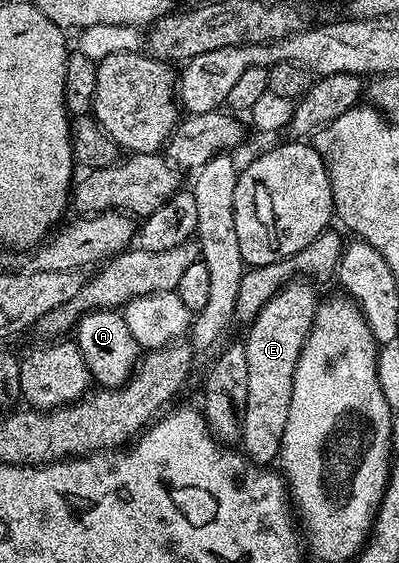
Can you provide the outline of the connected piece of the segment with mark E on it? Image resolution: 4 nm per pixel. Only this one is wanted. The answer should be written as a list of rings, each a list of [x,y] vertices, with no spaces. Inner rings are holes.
[[[307,280],[288,282],[246,327],[243,347],[249,364],[249,397],[243,413],[241,450],[259,468],[274,463],[279,456],[285,420],[289,418],[289,396],[293,396],[293,372],[315,319],[317,297],[311,285]]]

